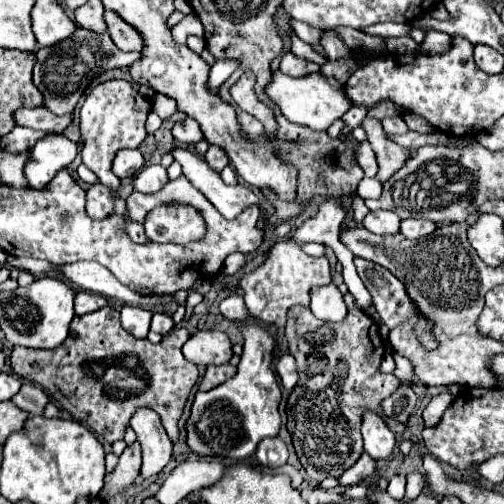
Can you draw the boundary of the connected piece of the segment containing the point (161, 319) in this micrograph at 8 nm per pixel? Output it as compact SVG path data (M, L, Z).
M155 312L153 314L153 322L151 322L151 330L153 332L157 332L157 334L169 334L171 330L173 330L173 320L171 320L171 316L167 316L167 314L159 314L159 312Z

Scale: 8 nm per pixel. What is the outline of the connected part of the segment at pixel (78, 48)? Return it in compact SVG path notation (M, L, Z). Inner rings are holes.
M77 28L73 36L65 38L63 42L49 46L49 48L39 48L37 52L37 64L33 70L33 82L43 94L43 106L51 110L57 116L63 114L73 114L75 104L79 102L81 94L85 92L87 84L101 72L117 66L129 66L137 60L141 60L141 52L121 52L113 40L109 38L107 32L95 34L85 28Z

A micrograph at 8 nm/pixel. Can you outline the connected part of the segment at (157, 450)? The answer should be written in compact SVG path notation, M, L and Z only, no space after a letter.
M139 408L131 418L131 428L135 430L137 440L141 442L143 448L141 476L143 478L157 476L171 460L171 448L173 448L159 414L151 408Z

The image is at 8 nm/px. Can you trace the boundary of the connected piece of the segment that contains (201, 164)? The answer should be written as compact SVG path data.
M175 148L173 158L181 164L183 174L189 178L193 186L197 186L209 202L225 216L227 220L235 220L245 208L249 208L253 202L259 202L255 192L243 184L227 186L217 172L213 172L203 158L199 158L195 152Z

